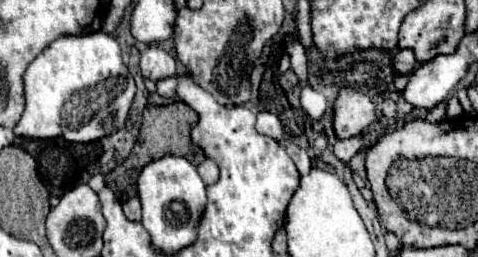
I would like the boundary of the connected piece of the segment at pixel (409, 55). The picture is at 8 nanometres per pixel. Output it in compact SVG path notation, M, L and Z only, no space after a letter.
M400 49L398 55L394 57L394 67L398 73L412 73L416 67L418 67L418 61L414 57L414 51L410 49Z

